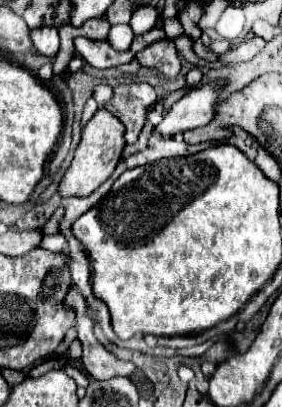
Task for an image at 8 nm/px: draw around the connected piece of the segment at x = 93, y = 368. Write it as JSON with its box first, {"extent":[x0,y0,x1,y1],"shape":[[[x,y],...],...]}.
{"extent":[66,288,136,380],"shape":[[[74,288],[68,292],[66,302],[72,304],[76,310],[76,328],[78,328],[78,340],[84,346],[82,364],[86,372],[96,380],[108,380],[114,376],[132,376],[136,366],[132,362],[116,358],[96,340],[94,322],[86,316],[86,302],[82,294]]]}

